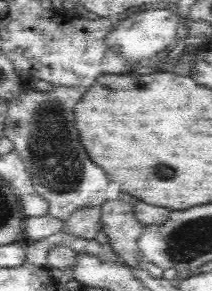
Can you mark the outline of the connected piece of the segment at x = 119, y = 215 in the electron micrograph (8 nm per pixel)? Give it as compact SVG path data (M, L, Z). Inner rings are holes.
M121 198L105 200L101 212L103 232L109 236L107 248L111 248L127 264L127 268L141 268L139 258L145 256L139 252L137 240L145 226L133 216L133 206L125 204Z

